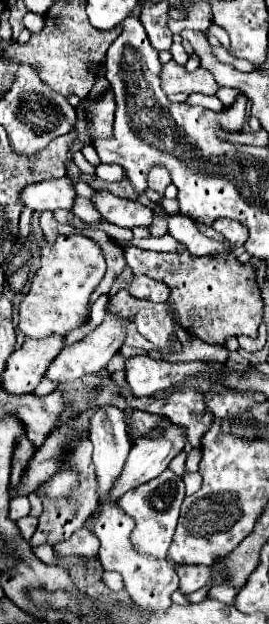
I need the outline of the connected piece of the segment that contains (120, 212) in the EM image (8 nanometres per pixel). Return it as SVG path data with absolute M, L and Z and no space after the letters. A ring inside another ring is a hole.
M94 189L92 195L92 203L96 207L96 211L110 223L116 223L120 227L136 227L136 225L150 225L152 223L152 211L148 207L144 207L138 201L130 201L130 199L122 199L114 193L110 193L108 189Z

